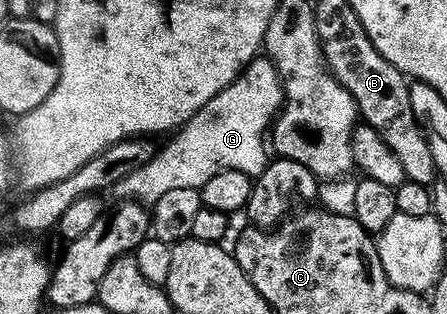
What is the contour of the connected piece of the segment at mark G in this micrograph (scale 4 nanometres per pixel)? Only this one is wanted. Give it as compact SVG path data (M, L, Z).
M256 56L251 59L250 64L246 66L242 74L239 74L238 77L234 79L229 85L226 86L217 96L213 97L211 100L207 101L205 105L199 109L194 116L192 116L189 121L187 121L183 127L180 127L170 138L172 138L164 147L163 145L156 151L156 154L152 161L142 165L141 168L137 168L134 172L131 172L128 176L125 176L124 179L119 180L117 184L111 187L110 195L115 196L117 200L136 200L142 202L144 205L152 206L163 194L166 194L167 191L172 191L172 189L178 188L195 188L199 189L202 187L206 180L209 180L210 177L215 176L217 172L221 170L237 170L243 171L252 178L259 177L261 172L266 168L269 161L269 146L267 143L267 135L272 125L272 122L275 120L278 115L279 107L282 106L283 102L283 86L280 84L279 74L276 71L275 65L271 62L270 58L266 56Z

